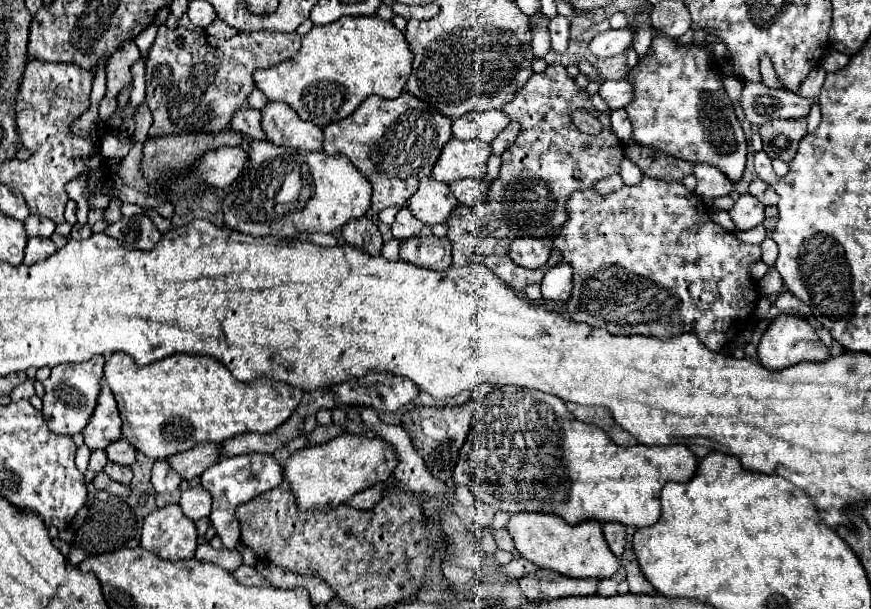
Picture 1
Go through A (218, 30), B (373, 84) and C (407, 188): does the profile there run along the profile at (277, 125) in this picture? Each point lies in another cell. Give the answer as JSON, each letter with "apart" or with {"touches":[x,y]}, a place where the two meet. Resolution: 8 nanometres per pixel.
{"A":"apart","B":{"touches":[296,112]},"C":{"touches":[322,138]}}

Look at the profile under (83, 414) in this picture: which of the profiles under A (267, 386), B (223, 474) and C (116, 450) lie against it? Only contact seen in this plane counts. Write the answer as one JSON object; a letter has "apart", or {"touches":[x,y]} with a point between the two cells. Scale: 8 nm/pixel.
{"A":{"touches":[103,369]},"B":"apart","C":"apart"}

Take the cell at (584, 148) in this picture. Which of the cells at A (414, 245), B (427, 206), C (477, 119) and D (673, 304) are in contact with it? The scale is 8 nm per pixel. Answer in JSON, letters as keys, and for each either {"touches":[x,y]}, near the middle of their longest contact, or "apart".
{"A":{"touches":[450,249]},"B":{"touches":[451,212]},"C":{"touches":[505,114]},"D":{"touches":[545,236]}}

